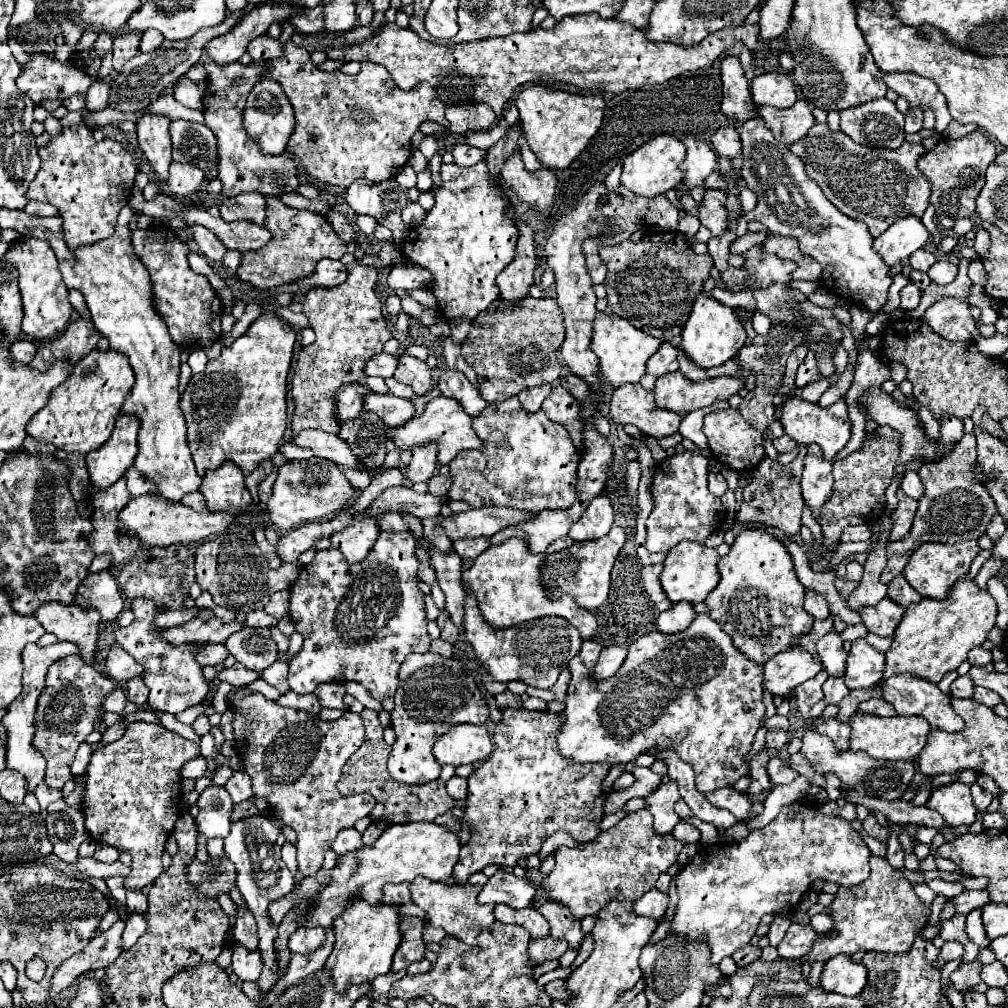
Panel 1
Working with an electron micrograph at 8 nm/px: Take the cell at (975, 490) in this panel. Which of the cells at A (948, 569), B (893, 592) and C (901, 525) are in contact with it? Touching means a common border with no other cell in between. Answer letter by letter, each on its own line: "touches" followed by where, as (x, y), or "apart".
A: touches (937, 542)
B: touches (893, 577)
C: touches (911, 525)

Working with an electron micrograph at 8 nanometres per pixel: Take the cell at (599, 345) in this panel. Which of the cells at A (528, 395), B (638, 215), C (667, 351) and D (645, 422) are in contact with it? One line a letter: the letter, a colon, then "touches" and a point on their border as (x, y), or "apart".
A: apart
B: touches (593, 351)
C: touches (650, 357)
D: touches (625, 382)

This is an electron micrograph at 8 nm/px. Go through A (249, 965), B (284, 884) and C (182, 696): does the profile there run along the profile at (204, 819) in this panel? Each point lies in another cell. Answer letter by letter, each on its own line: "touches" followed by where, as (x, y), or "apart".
A: apart
B: touches (229, 830)
C: apart

